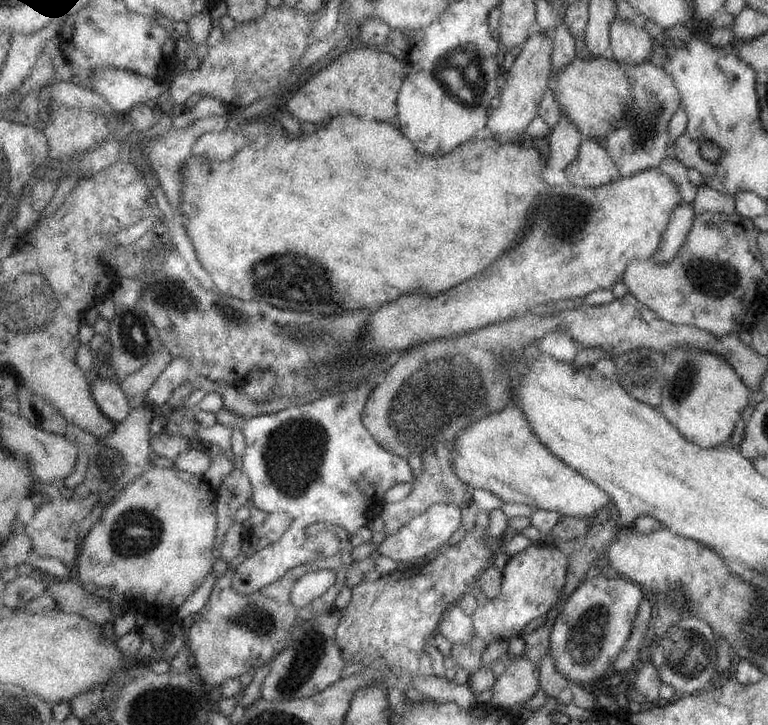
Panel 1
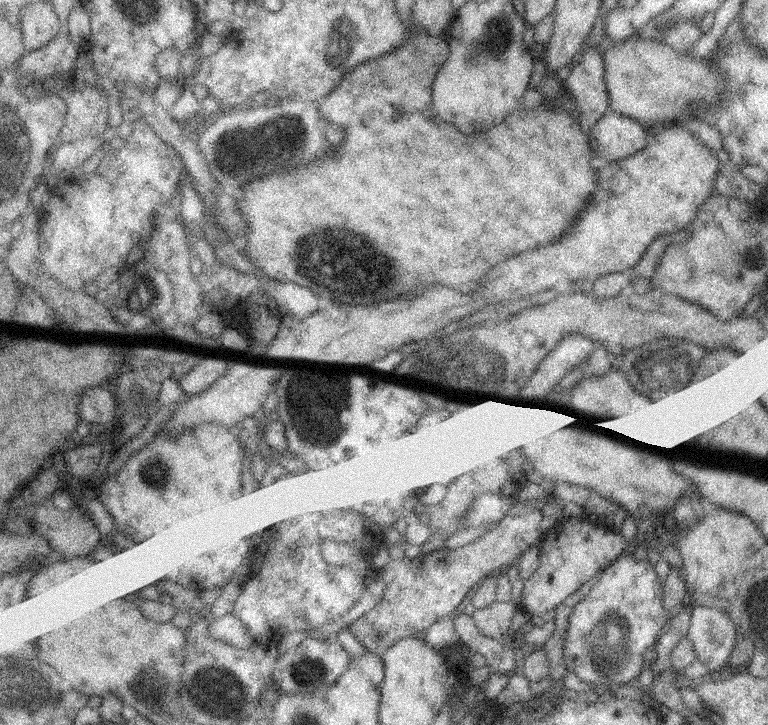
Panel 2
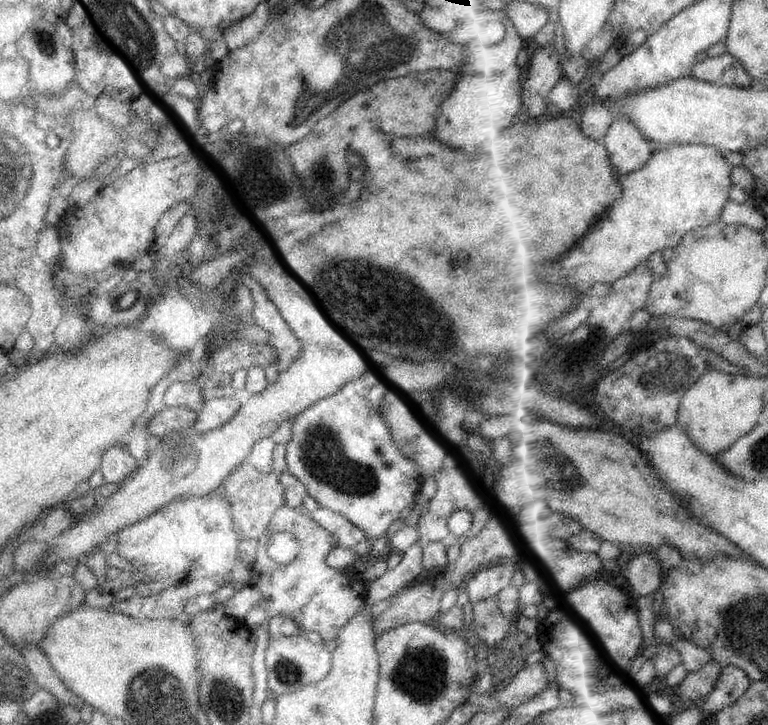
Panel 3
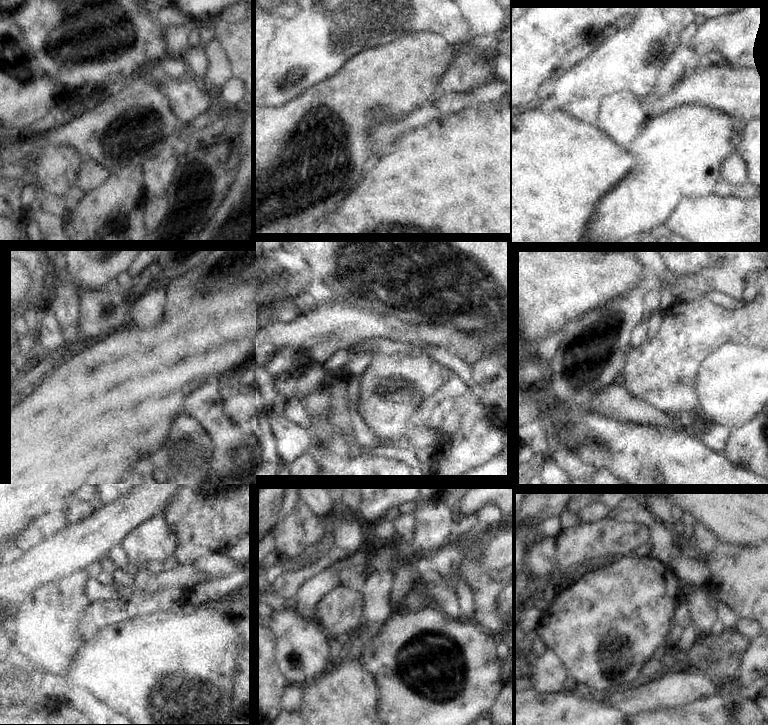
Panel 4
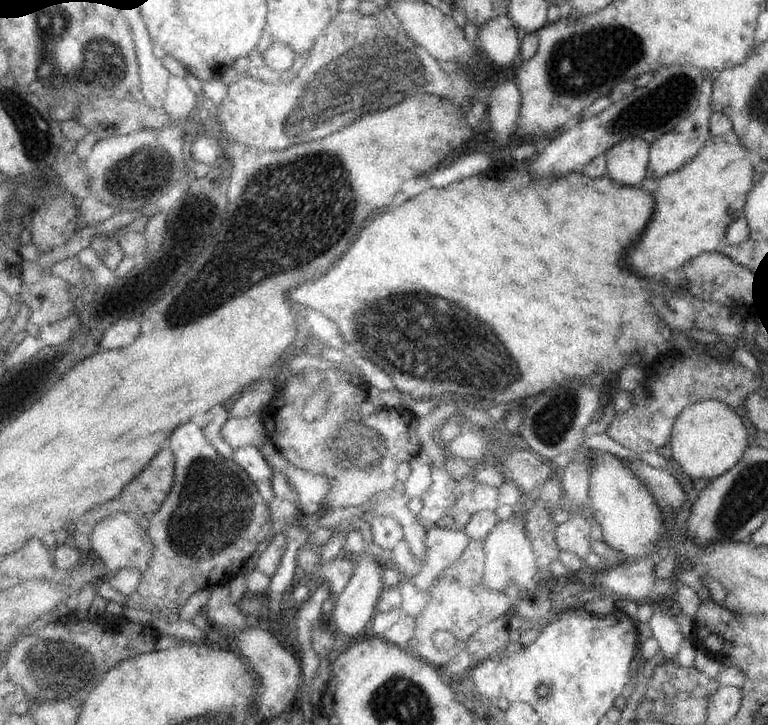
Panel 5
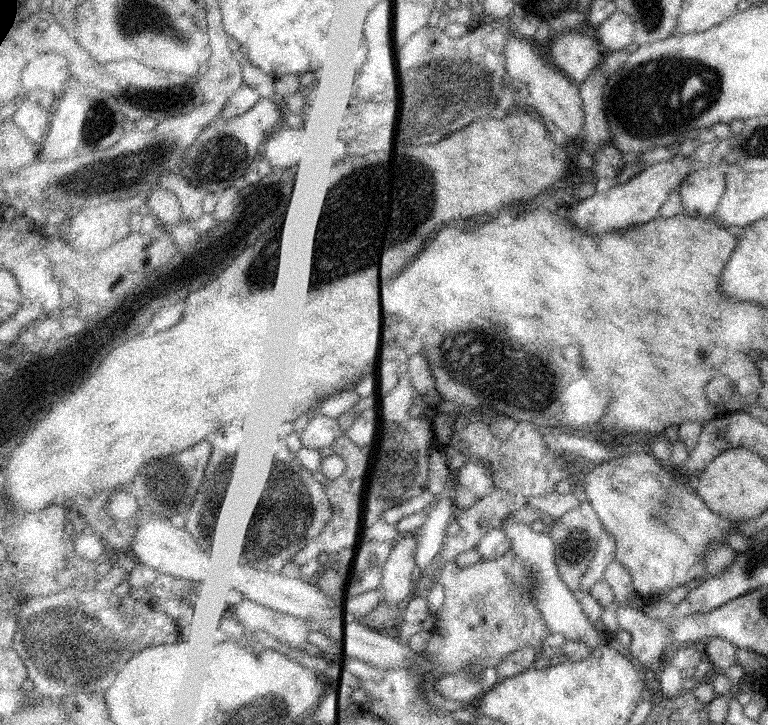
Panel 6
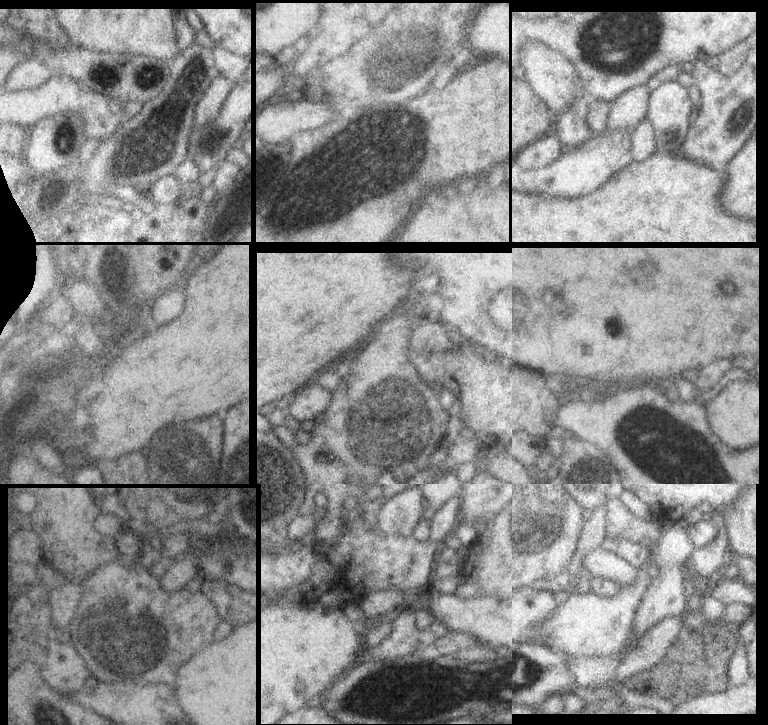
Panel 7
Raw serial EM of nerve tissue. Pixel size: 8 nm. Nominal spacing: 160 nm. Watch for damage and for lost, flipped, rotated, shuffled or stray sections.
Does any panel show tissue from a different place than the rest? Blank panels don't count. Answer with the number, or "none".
none

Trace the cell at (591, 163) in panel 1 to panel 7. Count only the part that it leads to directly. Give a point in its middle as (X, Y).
(671, 112)

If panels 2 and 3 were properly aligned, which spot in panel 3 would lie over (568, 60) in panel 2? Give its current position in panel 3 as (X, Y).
(566, 75)

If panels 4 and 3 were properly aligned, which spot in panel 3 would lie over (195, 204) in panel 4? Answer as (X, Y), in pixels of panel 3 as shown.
(223, 207)

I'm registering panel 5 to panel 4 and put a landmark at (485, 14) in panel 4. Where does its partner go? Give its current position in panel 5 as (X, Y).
(485, 73)

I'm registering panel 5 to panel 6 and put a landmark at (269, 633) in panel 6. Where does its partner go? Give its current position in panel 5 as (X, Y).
(227, 634)

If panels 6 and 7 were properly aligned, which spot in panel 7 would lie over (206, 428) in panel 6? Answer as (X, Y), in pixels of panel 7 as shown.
(216, 406)

